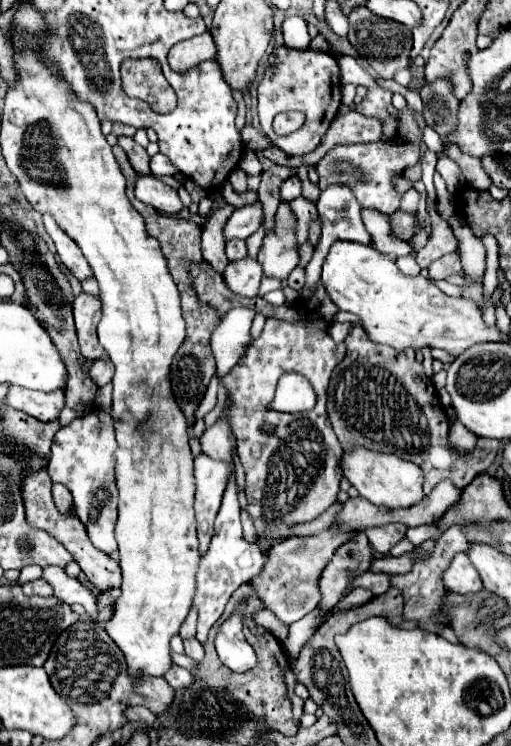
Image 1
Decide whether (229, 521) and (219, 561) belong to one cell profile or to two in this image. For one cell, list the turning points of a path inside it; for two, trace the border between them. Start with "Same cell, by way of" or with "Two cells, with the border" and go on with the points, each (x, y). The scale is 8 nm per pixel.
Same cell, by way of (229, 541)

